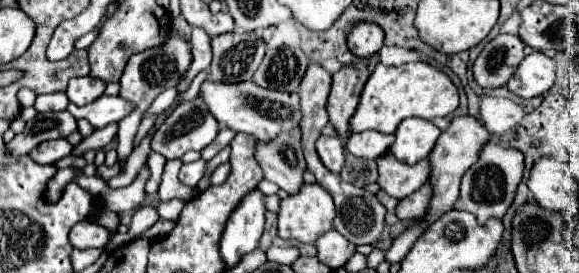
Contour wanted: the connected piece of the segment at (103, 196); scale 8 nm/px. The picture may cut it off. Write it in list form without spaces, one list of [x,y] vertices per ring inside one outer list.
[[[144,165],[138,173],[138,177],[134,179],[134,183],[130,187],[124,189],[112,189],[106,187],[104,183],[92,183],[92,177],[78,177],[80,185],[88,191],[92,191],[92,195],[98,199],[98,203],[114,213],[122,213],[122,211],[136,211],[142,207],[144,203],[144,185],[148,179],[148,165]]]

